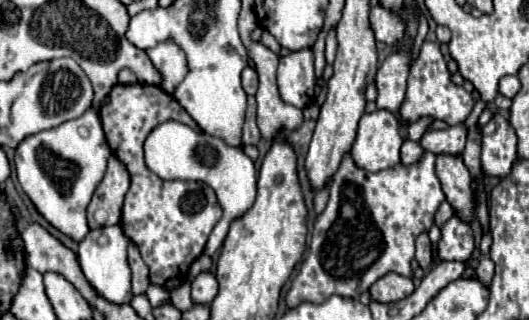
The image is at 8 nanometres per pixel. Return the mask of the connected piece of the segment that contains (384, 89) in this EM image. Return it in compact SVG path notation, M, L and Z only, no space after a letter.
M397 52L391 54L381 68L377 70L377 108L379 110L391 110L395 112L403 98L407 88L407 74L409 74L409 52Z

